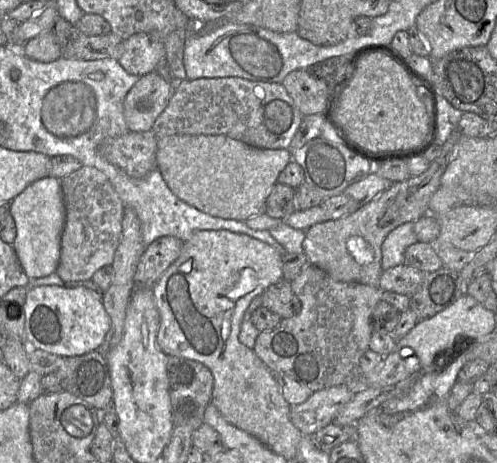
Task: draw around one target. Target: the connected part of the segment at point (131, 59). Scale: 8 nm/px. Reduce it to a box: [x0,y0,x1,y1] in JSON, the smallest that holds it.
[118,33,165,76]

